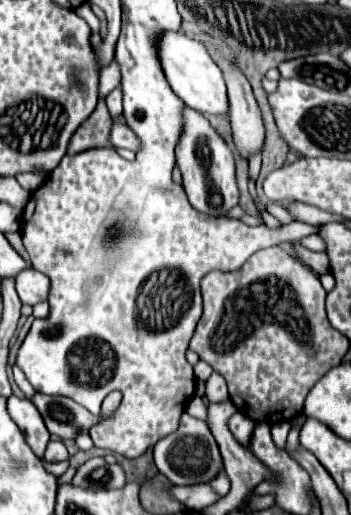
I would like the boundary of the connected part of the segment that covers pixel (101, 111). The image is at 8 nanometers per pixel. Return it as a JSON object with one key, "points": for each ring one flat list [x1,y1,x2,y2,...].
{"points":[[105,98,99,100,97,108,93,114,77,128,69,142,69,154,83,152,85,148,95,148,95,146,109,146,109,124,113,124,109,110,105,106]]}

